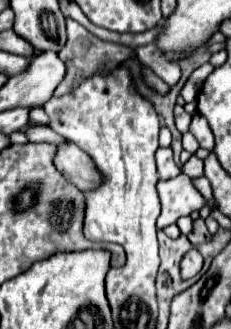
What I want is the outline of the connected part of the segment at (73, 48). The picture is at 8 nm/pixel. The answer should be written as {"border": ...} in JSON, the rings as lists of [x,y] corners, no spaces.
{"border":[[[67,18],[67,44],[65,44],[65,48],[61,48],[61,52],[59,52],[59,56],[61,56],[67,72],[65,72],[63,82],[57,86],[55,96],[61,96],[61,94],[71,92],[85,76],[93,74],[101,64],[109,70],[109,68],[113,68],[115,64],[121,64],[121,62],[129,60],[131,54],[133,54],[133,50],[131,50],[129,46],[121,46],[121,44],[113,44],[113,42],[103,42],[103,40],[99,40],[97,36],[93,36],[87,28],[83,28],[79,22],[75,22],[73,18]]]}

